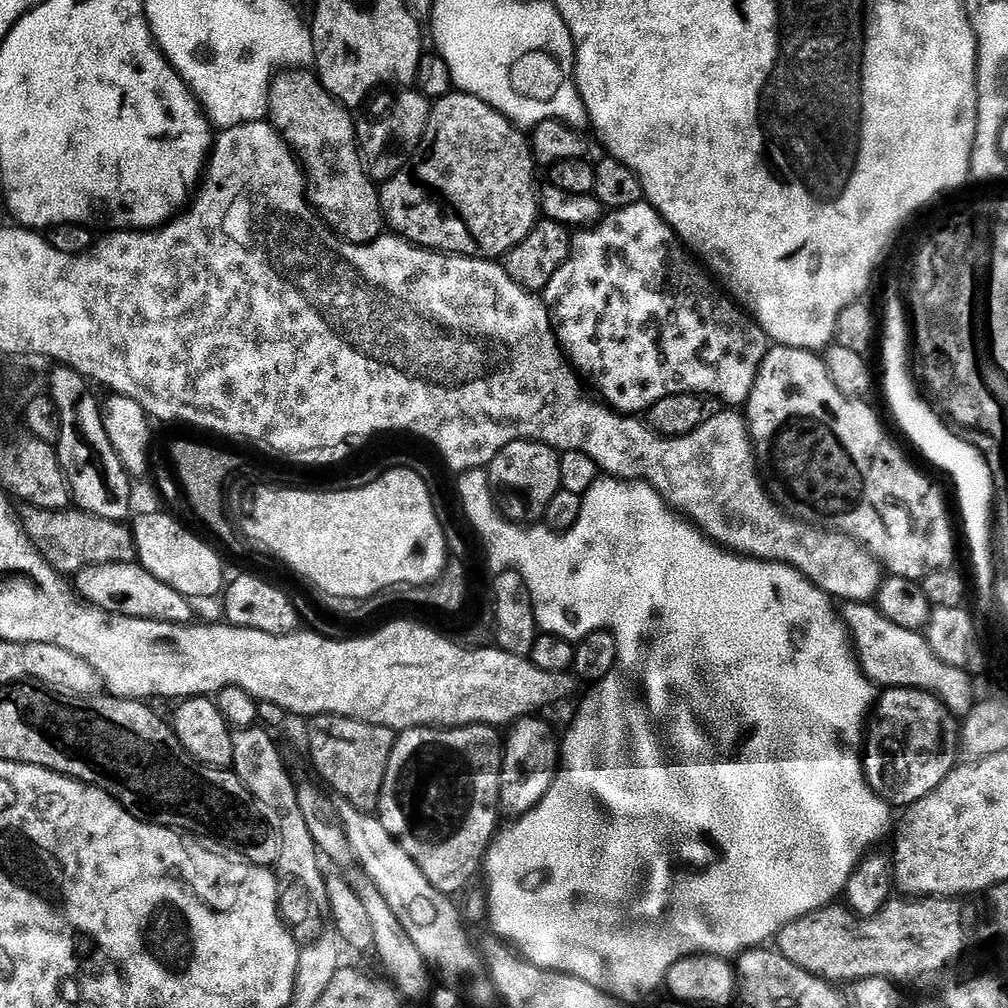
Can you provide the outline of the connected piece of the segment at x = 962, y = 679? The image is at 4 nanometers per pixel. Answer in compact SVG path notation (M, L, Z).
M868 602L845 603L842 608L842 619L848 630L856 658L860 662L860 668L873 684L884 688L917 688L928 692L931 696L938 697L957 718L968 716L978 703L978 695L973 688L971 676L958 665L944 662L928 645L928 639L924 634L906 630L902 626L894 626L894 622L890 622L890 618L883 616L879 608Z

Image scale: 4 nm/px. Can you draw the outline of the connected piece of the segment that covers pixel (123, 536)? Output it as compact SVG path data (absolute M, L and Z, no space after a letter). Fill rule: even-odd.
M31 506L23 510L23 530L31 540L31 547L61 574L78 574L89 564L131 564L136 560L136 544L121 521L89 516L79 510L47 512L45 508Z

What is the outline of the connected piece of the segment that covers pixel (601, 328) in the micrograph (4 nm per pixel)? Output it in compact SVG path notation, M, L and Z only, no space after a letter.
M638 203L617 212L609 211L594 226L571 237L566 262L558 266L542 293L563 355L565 352L572 359L573 369L592 368L592 376L600 387L599 395L609 409L621 414L647 413L662 398L683 392L694 392L705 398L720 396L724 406L747 405L758 370L770 351L768 336L689 255L676 231L660 217L658 210L649 207L648 216L644 216L644 208L643 203Z

